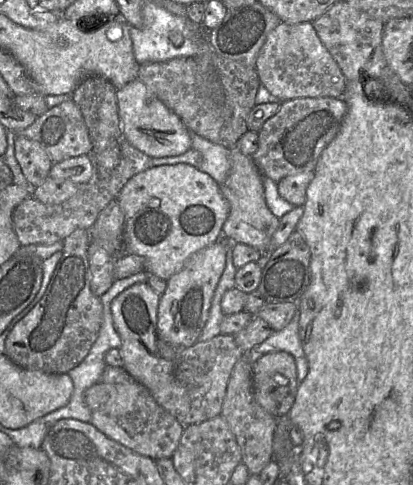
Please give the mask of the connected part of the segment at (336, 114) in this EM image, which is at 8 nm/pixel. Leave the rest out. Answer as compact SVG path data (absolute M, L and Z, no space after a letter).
M335 97L296 98L283 101L277 113L270 117L258 132L258 149L251 155L262 176L278 183L287 176L314 172L322 152L339 133L347 111L346 102Z

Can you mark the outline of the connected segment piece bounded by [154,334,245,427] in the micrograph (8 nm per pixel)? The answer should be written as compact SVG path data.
M226 334L181 349L175 362L175 382L154 391L154 399L183 427L210 420L219 415L232 369L243 355L234 336Z

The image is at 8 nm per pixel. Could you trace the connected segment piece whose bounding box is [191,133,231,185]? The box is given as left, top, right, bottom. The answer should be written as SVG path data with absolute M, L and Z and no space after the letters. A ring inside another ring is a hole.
M191 133L191 137L191 147L201 155L201 163L197 168L211 176L219 185L223 184L231 169L230 149L195 133Z

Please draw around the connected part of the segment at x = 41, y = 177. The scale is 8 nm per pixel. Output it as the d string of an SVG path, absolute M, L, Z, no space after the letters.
M17 135L14 141L15 158L29 185L37 187L50 177L53 165L48 153L34 140Z

